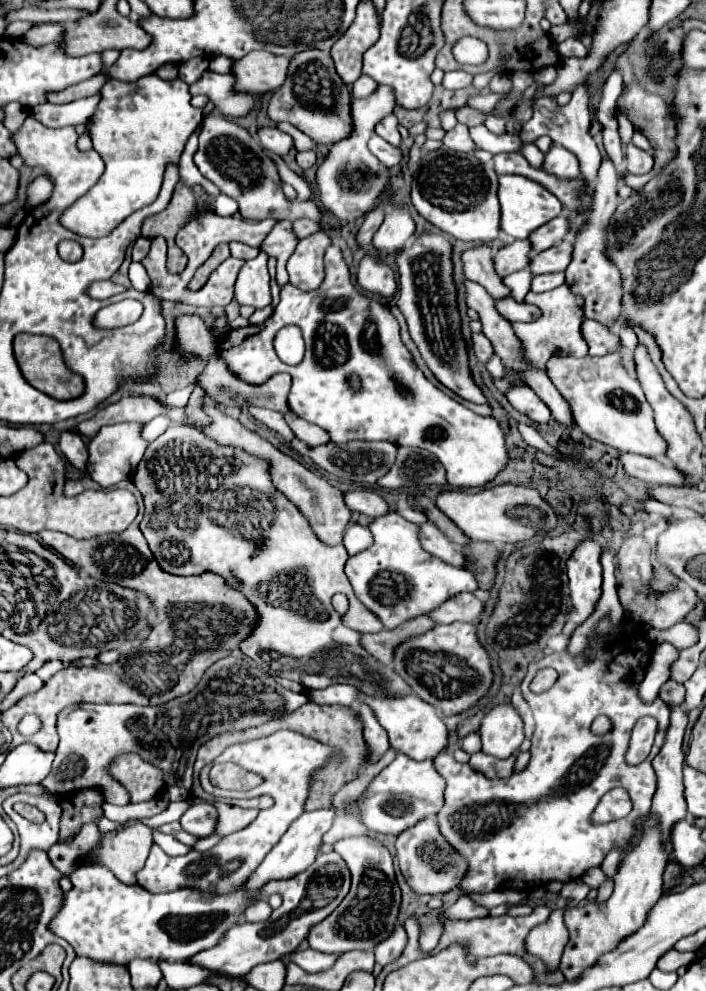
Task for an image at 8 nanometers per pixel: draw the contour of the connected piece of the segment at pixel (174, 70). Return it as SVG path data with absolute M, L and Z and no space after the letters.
M166 63L161 66L156 74L165 80L172 80L179 77L178 73L178 64L175 63Z

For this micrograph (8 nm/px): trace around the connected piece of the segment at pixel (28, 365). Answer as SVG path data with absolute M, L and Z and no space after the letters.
M17 334L13 348L15 348L17 364L19 364L25 380L33 388L37 388L43 394L53 396L57 400L73 400L73 398L79 398L83 394L85 382L79 378L79 374L75 374L67 368L63 354L61 354L61 348L59 348L55 338L49 338L45 335Z

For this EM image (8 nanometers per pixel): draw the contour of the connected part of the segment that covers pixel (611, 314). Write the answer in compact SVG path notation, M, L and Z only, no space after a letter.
M605 158L597 176L593 210L589 210L589 218L585 218L585 226L581 226L581 230L573 238L573 244L575 244L573 260L565 270L565 276L571 292L583 298L583 316L601 322L609 330L615 330L619 322L621 294L623 294L621 274L607 254L607 226L611 216L615 214L615 208L617 208L617 170L613 162Z

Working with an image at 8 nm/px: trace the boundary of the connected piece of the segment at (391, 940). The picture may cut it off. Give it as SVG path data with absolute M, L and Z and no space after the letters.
M397 924L395 932L385 942L375 946L375 960L377 960L377 964L387 966L389 962L395 962L401 956L405 944L407 944L407 934L405 934L403 926Z

